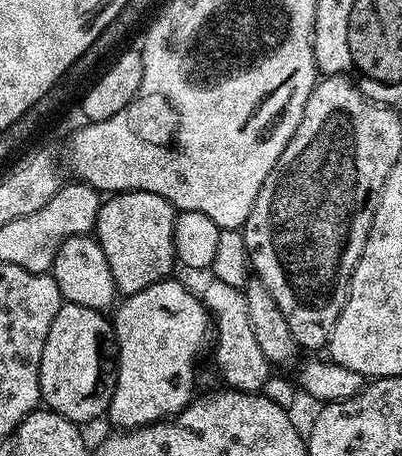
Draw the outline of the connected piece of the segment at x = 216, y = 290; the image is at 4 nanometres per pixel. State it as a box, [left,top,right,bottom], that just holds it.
[202,278,272,394]

